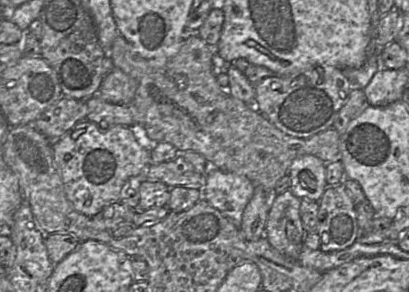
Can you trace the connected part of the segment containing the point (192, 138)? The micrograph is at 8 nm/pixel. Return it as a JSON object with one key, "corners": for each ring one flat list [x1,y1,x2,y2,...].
{"corners":[[197,33,185,36,179,51,171,58,144,59,126,39,118,35,111,46,108,57,112,67,119,68,139,81,131,111,135,124,144,127,147,136,155,142,168,142,180,151,193,150,205,157,211,167,246,176,255,186,274,191,277,182,287,173,292,161,302,155,313,155,326,164,340,160,340,133,328,128,309,138,298,138,285,134,267,120,255,106,231,96,222,88,213,72,216,47,208,45]]}

